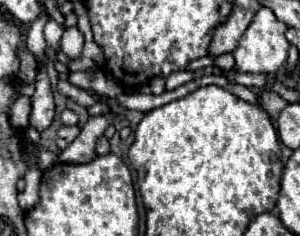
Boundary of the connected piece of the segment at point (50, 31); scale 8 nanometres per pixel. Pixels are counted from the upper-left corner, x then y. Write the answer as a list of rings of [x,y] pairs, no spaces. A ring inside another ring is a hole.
[[[50,19],[48,23],[46,23],[46,27],[44,27],[44,37],[46,37],[46,43],[48,45],[52,45],[52,47],[56,47],[58,45],[58,41],[60,41],[60,37],[62,37],[62,27],[54,21],[54,19]]]

